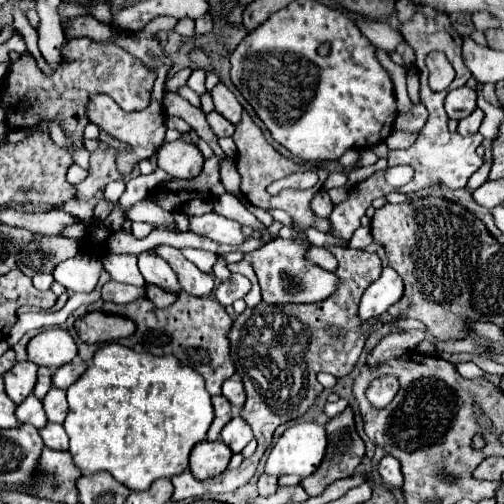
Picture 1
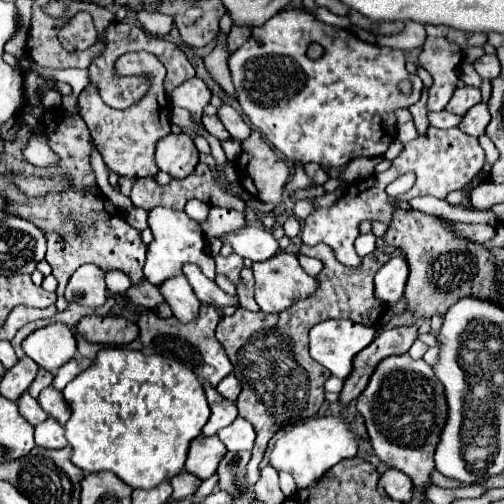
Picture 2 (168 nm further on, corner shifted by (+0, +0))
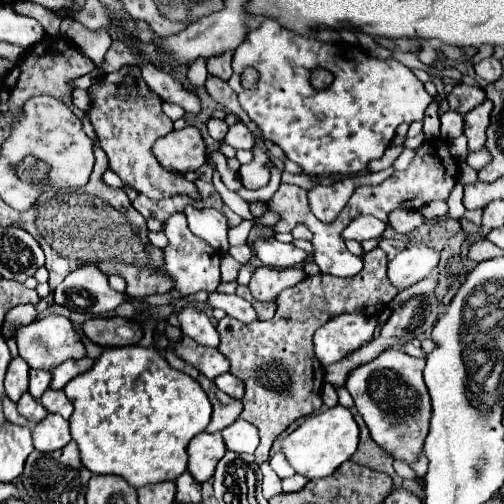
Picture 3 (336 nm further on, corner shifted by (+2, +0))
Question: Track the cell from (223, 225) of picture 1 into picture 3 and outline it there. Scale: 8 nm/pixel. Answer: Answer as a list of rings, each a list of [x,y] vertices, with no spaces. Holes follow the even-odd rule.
[[[258,240],[252,244],[256,256],[264,266],[270,268],[292,268],[302,266],[308,260],[308,254],[294,244],[282,244],[278,240]]]

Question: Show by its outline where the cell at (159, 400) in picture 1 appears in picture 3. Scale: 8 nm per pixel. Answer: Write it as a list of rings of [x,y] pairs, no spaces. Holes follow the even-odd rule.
[[[142,346],[106,348],[88,372],[66,384],[64,392],[74,404],[70,434],[80,448],[84,466],[88,466],[92,474],[122,476],[134,488],[176,480],[186,470],[188,442],[208,426],[212,414],[210,400],[194,378],[174,370],[154,348]]]

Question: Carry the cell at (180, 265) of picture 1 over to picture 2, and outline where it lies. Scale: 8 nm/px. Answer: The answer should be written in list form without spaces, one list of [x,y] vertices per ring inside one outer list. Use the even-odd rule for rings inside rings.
[[[186,264],[186,266],[184,266],[184,276],[186,276],[186,280],[190,282],[196,298],[198,298],[202,304],[212,304],[212,306],[216,306],[216,308],[220,308],[220,306],[238,306],[238,298],[230,298],[228,294],[224,294],[224,292],[216,286],[216,282],[208,280],[208,278],[200,272],[198,266]]]

